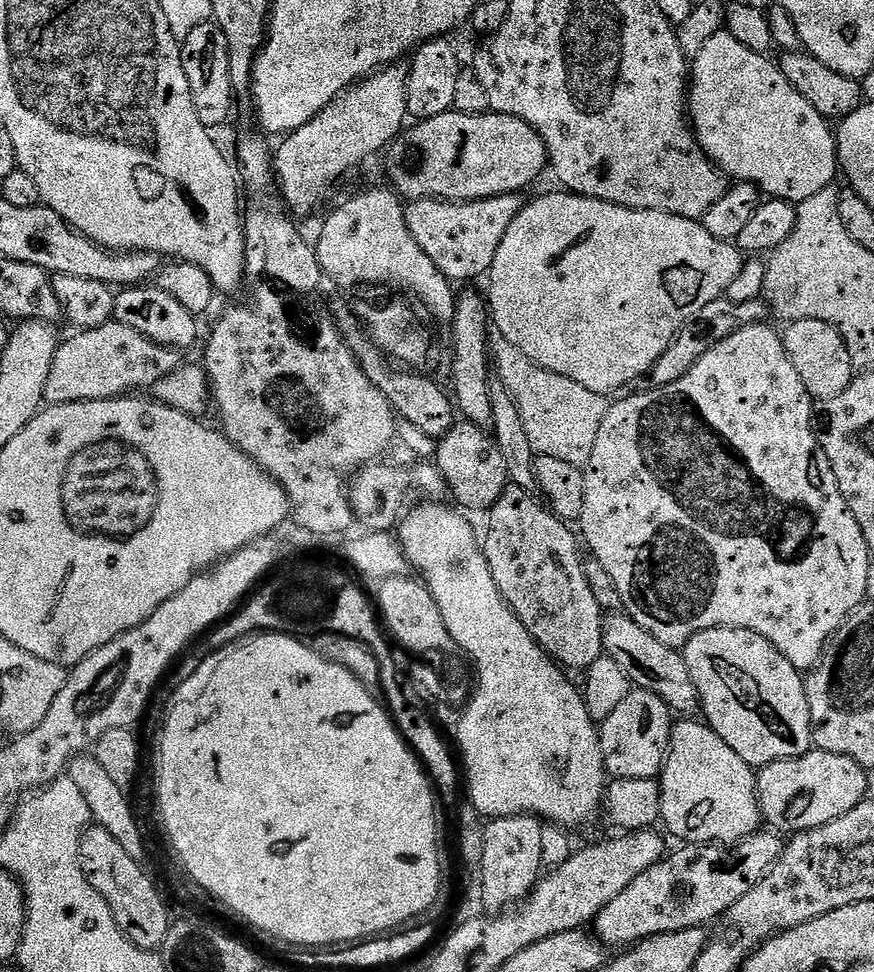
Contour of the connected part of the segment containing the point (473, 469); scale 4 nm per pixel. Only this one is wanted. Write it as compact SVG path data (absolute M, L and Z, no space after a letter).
M467 422L453 424L448 433L435 445L434 463L442 474L445 489L450 496L452 492L453 498L457 500L455 503L469 513L487 513L510 487L506 462L502 462L502 454L495 440L485 429Z

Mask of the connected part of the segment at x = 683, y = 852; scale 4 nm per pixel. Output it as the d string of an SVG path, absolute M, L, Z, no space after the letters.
M761 830L731 847L689 844L680 846L677 852L669 851L650 870L642 870L610 906L596 915L594 935L609 949L624 950L658 934L704 928L711 920L719 921L727 914L738 898L750 894L776 865L785 847L785 841L775 831Z

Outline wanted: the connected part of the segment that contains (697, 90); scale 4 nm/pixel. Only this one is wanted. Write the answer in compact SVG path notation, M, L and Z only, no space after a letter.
M727 30L714 34L714 38L710 38L706 46L702 46L702 54L698 54L691 61L686 111L696 140L702 146L704 153L711 158L712 163L724 173L725 177L736 182L756 185L765 197L773 200L788 200L798 205L813 194L818 194L818 190L829 187L835 181L832 179L838 176L838 157L833 125L822 114L818 114L818 110L814 110L814 106L806 102L806 98L802 98L802 94L798 94L798 90L790 86L790 82L786 82L786 74L782 74L780 65L775 59L772 60L754 50L746 50L746 46L742 46L742 42L738 42L738 38L734 38Z

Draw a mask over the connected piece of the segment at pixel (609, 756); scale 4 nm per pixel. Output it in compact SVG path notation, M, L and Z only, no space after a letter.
M636 688L614 709L614 714L599 725L600 745L604 770L609 777L657 779L664 770L664 759L668 756L668 747L672 737L674 713L671 708L646 690Z

